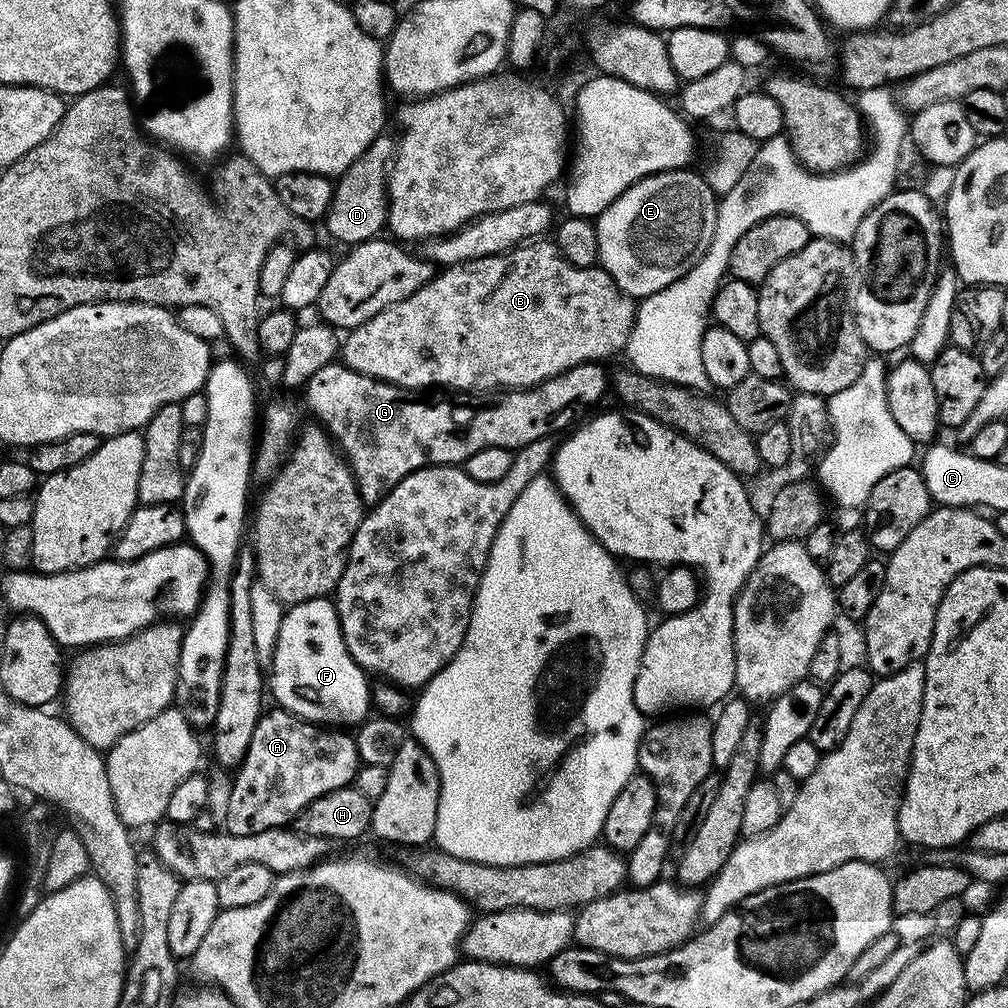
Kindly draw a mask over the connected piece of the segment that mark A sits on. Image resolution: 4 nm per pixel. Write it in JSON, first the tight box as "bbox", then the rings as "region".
{"bbox":[224,706,362,834],"region":[[[279,706],[273,709],[273,712],[272,709],[265,711],[258,726],[254,726],[250,750],[246,750],[246,758],[235,769],[224,822],[224,828],[230,834],[259,834],[261,830],[291,825],[296,815],[306,810],[314,798],[322,798],[322,794],[330,794],[330,790],[349,787],[355,781],[356,772],[362,767],[356,738],[351,731],[311,723]]]}

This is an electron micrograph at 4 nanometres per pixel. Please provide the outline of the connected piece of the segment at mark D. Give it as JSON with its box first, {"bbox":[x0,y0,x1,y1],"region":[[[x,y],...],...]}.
{"bbox":[322,134,396,246],"region":[[[382,134],[350,166],[346,171],[341,172],[335,181],[332,190],[332,201],[328,207],[328,212],[322,221],[323,227],[328,227],[328,232],[343,246],[355,246],[367,240],[377,239],[385,231],[388,223],[388,170],[392,162],[392,157],[396,150],[396,140]]]}

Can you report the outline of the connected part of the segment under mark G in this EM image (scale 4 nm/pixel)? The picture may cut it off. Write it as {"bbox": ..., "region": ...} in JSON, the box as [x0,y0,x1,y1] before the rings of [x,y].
{"bbox":[302,362,610,506],"region":[[[333,362],[322,366],[318,374],[311,376],[302,385],[302,393],[304,392],[309,410],[317,416],[313,417],[323,425],[337,449],[348,461],[352,477],[356,479],[360,499],[365,505],[375,506],[383,496],[390,494],[390,490],[394,490],[394,486],[398,486],[398,482],[402,482],[402,478],[414,474],[419,468],[460,466],[483,448],[525,448],[530,442],[538,442],[538,438],[554,436],[571,429],[581,419],[579,416],[591,404],[598,403],[604,392],[606,396],[609,391],[610,376],[606,368],[604,372],[604,367],[600,362],[579,364],[541,384],[535,384],[532,388],[489,390],[481,394],[459,390],[400,388],[397,384],[358,374],[342,362]]]}

